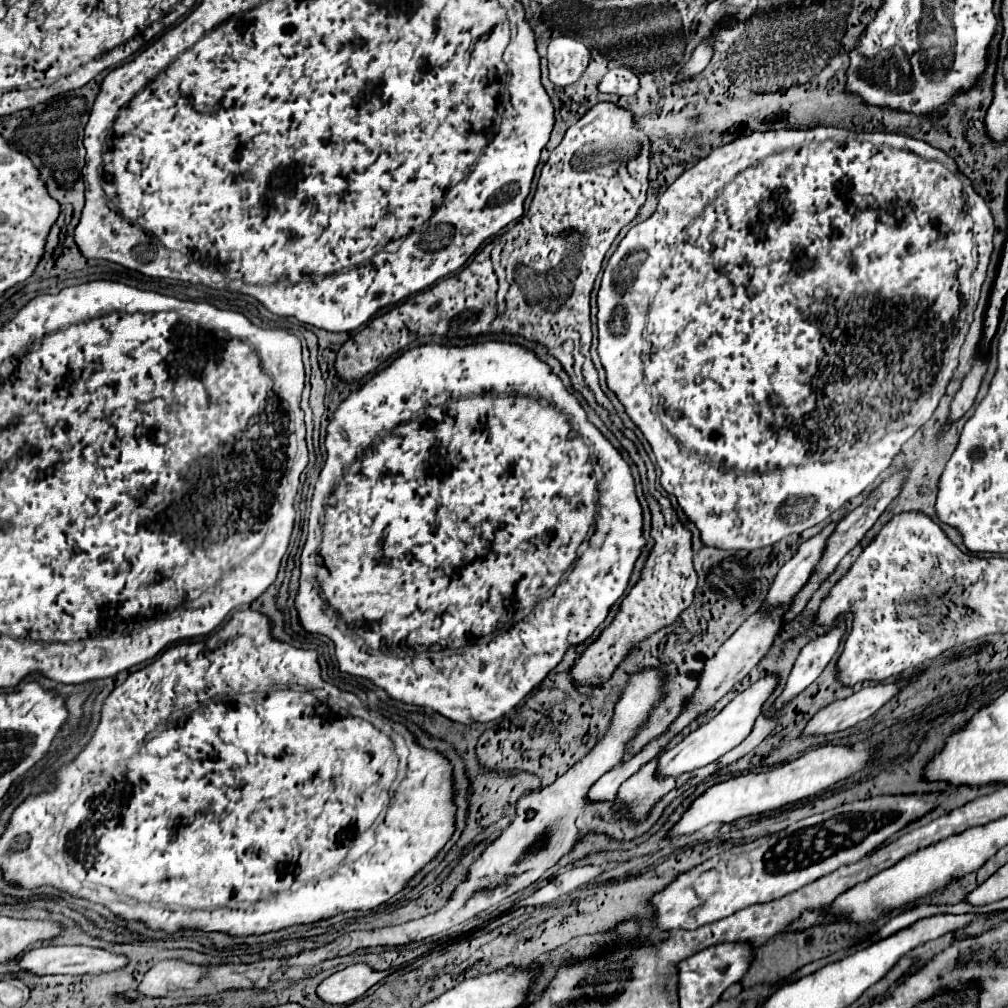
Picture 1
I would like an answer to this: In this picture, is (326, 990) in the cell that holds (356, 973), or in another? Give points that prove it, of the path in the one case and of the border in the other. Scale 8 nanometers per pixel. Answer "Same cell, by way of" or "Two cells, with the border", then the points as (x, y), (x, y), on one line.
Same cell, by way of (339, 988)

